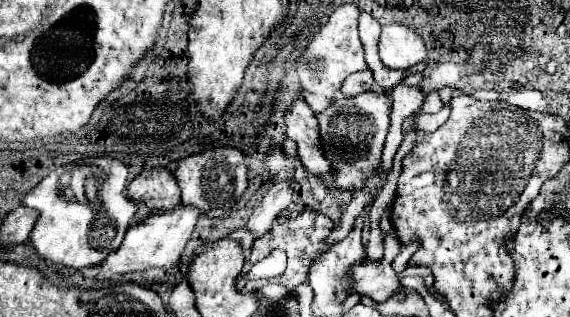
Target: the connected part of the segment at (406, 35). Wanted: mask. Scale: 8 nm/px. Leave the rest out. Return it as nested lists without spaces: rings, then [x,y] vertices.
[[[391,24],[382,27],[378,53],[383,64],[395,70],[407,70],[427,58],[421,37],[412,29]]]

